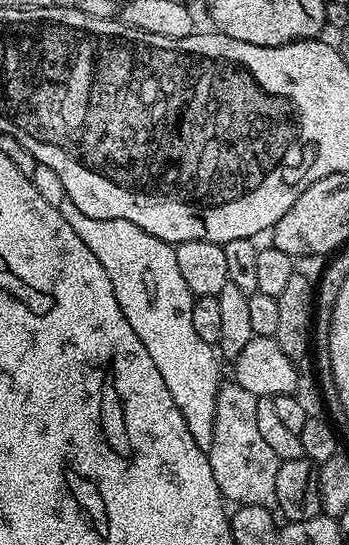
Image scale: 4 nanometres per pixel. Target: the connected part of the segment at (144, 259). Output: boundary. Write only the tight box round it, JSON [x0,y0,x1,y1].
[56,198,223,450]

